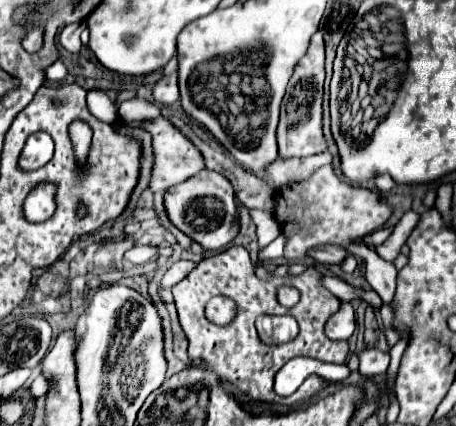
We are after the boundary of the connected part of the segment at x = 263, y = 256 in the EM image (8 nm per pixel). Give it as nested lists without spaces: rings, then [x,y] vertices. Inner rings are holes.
[[[281,233],[273,243],[269,243],[269,245],[258,254],[258,260],[267,261],[267,259],[281,257],[281,253],[283,253],[283,245],[285,245],[285,235]]]

